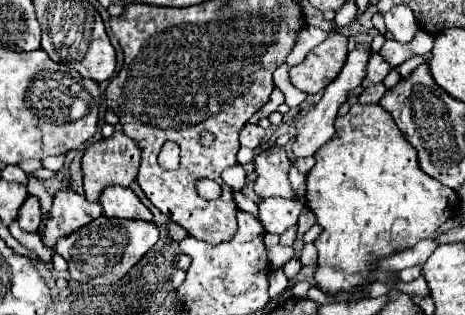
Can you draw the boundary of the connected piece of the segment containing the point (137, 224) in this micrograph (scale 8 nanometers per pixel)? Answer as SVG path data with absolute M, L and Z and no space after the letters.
M95 218L79 232L61 238L55 252L69 262L69 276L81 284L113 284L121 280L159 240L159 230L151 222L143 220L121 220L121 218Z

